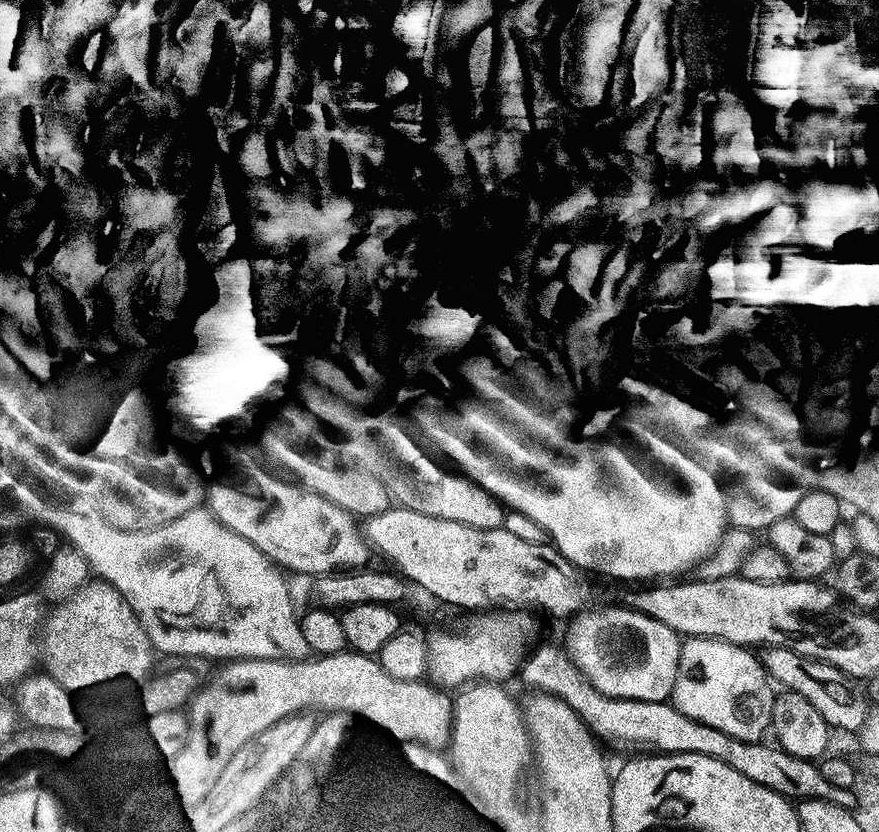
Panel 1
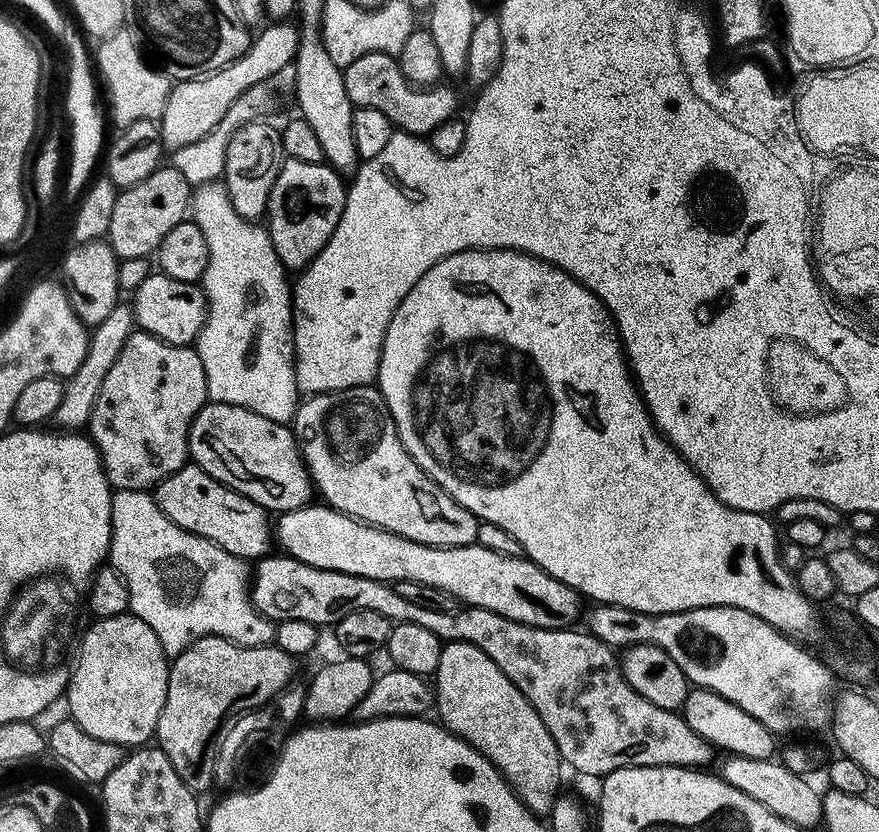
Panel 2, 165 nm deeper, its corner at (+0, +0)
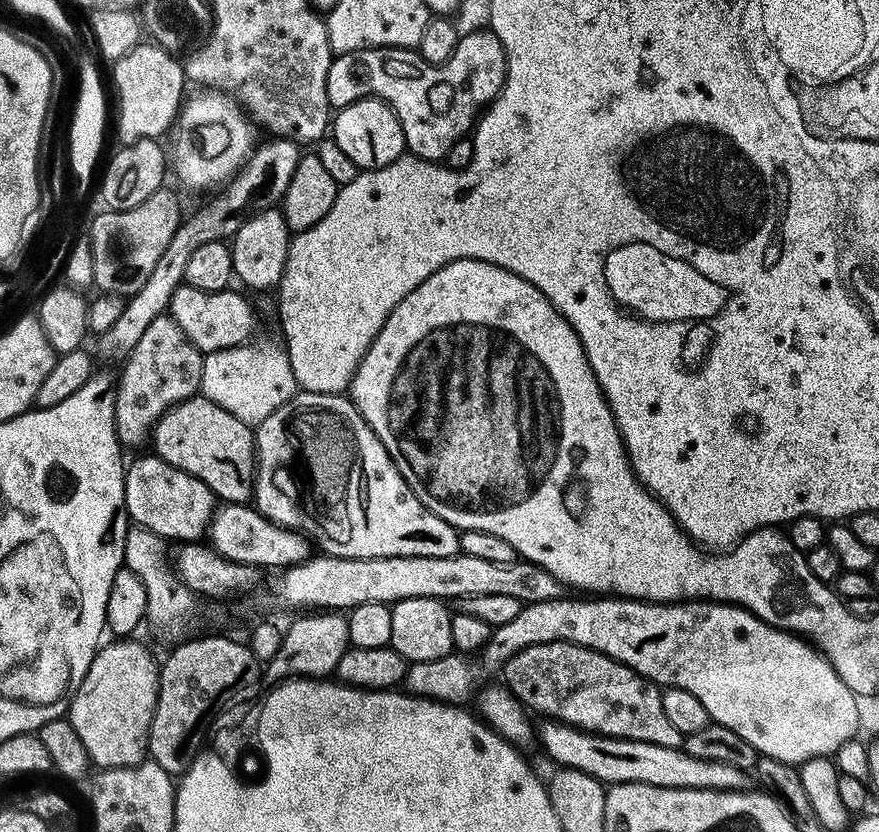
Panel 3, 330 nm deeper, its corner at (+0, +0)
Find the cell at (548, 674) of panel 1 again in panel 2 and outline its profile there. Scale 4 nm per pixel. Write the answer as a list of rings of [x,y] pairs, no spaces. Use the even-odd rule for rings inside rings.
[[[287,554],[280,556],[265,555],[255,561],[256,577],[250,580],[250,599],[252,606],[261,615],[273,622],[281,620],[301,620],[317,626],[334,626],[346,614],[370,612],[377,617],[385,616],[388,622],[413,624],[430,630],[442,642],[449,640],[465,640],[482,649],[489,658],[518,686],[518,690],[534,706],[538,718],[546,722],[546,730],[550,730],[550,738],[554,738],[554,746],[558,746],[560,759],[576,772],[584,776],[603,778],[614,770],[623,768],[641,768],[642,766],[674,766],[675,768],[703,769],[714,755],[714,749],[708,741],[685,722],[679,711],[662,706],[654,706],[638,690],[634,690],[626,682],[621,661],[617,653],[609,645],[601,642],[597,636],[587,631],[574,631],[567,628],[535,628],[522,622],[514,622],[502,618],[502,614],[494,614],[485,608],[465,607],[465,612],[444,612],[440,608],[418,606],[402,594],[396,592],[391,583],[382,580],[371,580],[354,574],[342,574],[334,570],[311,568]]]

